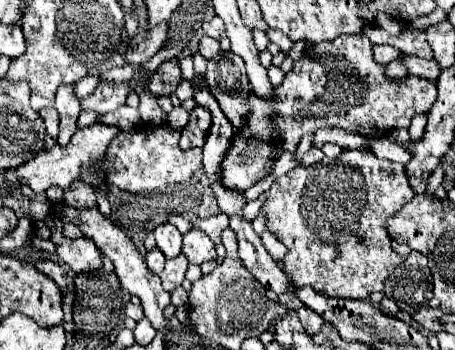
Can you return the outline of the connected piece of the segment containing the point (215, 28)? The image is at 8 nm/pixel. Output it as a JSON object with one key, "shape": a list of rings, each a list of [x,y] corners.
{"shape":[[[214,16],[212,20],[204,22],[204,24],[202,24],[202,30],[204,30],[204,34],[206,34],[206,36],[212,36],[212,38],[216,38],[216,40],[220,40],[220,38],[224,38],[224,36],[226,36],[224,22],[222,22],[222,18],[220,18],[220,16]]]}

